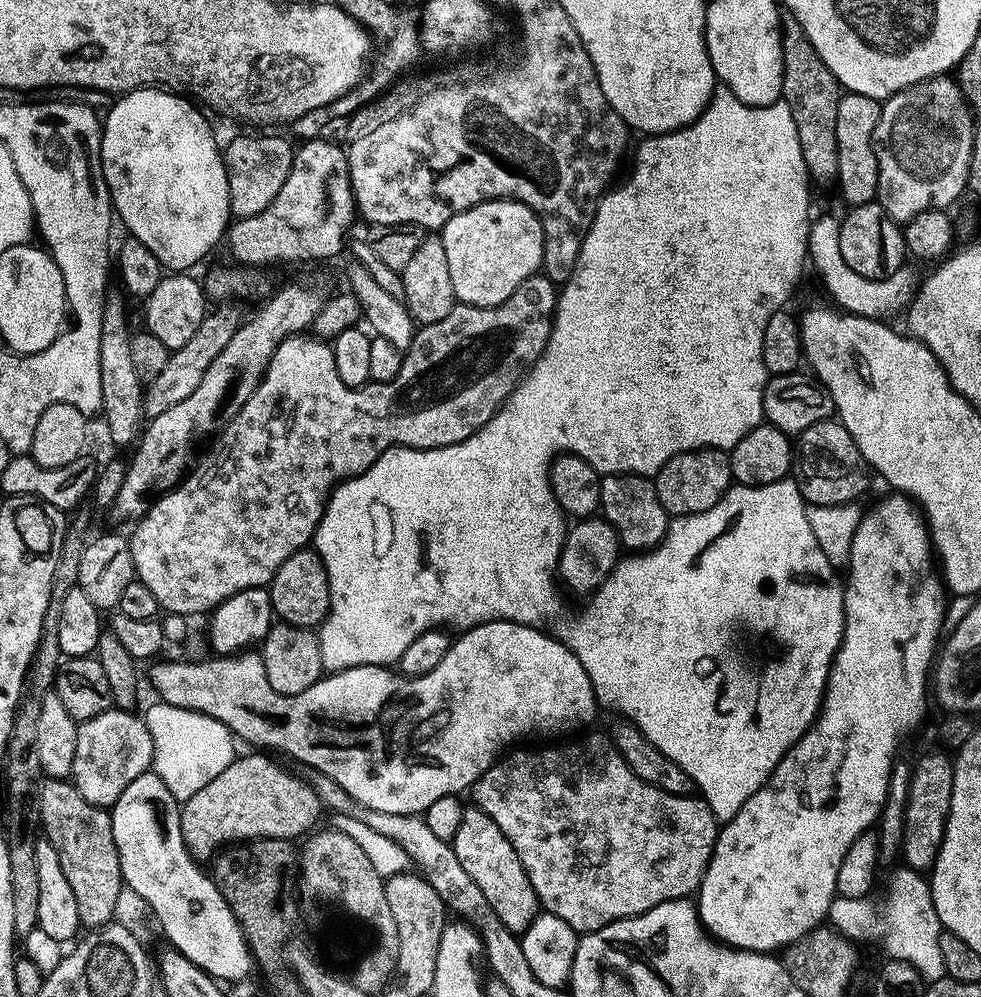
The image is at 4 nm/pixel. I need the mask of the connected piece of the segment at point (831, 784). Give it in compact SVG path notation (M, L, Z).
M888 494L876 505L872 512L865 511L860 517L860 524L854 530L853 542L849 548L846 570L846 587L844 590L844 633L840 639L840 646L832 658L832 666L828 670L828 684L824 688L824 700L820 704L820 714L812 721L812 727L807 728L798 738L794 746L778 762L770 778L750 797L734 814L732 820L727 821L719 829L716 846L712 850L712 857L708 869L698 889L698 911L700 920L715 939L731 944L733 948L745 948L755 952L779 953L793 944L807 932L814 931L825 923L828 910L833 899L838 896L836 883L838 882L838 866L842 866L842 858L846 858L846 850L854 843L858 834L869 831L879 821L884 803L888 801L888 780L892 776L896 751L900 748L900 739L907 732L912 732L924 720L928 712L928 696L930 700L930 673L934 668L934 657L938 652L938 645L942 640L944 628L944 611L948 608L948 600L944 597L946 585L934 571L934 549L932 538L928 534L928 525L923 511L918 510L917 501L907 494Z

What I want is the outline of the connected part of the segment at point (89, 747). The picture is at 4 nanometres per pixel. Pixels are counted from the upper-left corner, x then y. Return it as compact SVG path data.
M111 707L89 720L79 721L71 783L94 806L108 810L118 802L122 790L152 768L150 730L135 711Z

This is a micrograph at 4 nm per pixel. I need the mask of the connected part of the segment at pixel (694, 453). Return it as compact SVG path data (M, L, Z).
M701 446L689 452L679 452L660 467L654 477L656 494L669 517L689 516L702 510L710 510L714 502L724 497L733 487L732 462L725 449L715 446Z

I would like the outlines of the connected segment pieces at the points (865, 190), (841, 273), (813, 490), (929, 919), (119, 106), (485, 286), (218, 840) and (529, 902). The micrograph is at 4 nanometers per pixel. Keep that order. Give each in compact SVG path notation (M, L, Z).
M845 91L838 102L836 138L838 146L838 185L849 205L870 204L876 200L878 186L878 158L874 154L872 139L878 126L881 101L866 98L864 94Z
M828 214L816 217L809 223L808 229L808 253L812 262L820 274L827 290L834 298L835 304L841 311L849 315L866 317L868 319L885 319L890 314L901 312L912 302L915 290L918 286L915 272L901 266L894 274L885 280L864 278L851 270L842 256L841 246L838 243L840 233L840 220Z
M839 419L814 422L814 426L802 430L795 437L791 475L809 505L846 504L855 501L855 496L868 484L864 472L866 473L866 465L860 457L858 446Z
M900 866L900 869L888 880L888 893L882 896L882 902L888 906L888 916L884 916L884 928L888 928L888 940L892 940L892 952L896 952L894 960L910 962L924 976L925 981L945 979L946 973L942 962L942 946L940 933L942 925L938 918L938 910L934 910L932 885L921 873L914 868Z
M160 86L150 88L136 88L132 92L125 92L115 101L112 107L107 109L106 115L102 120L102 131L100 134L100 161L102 170L106 178L108 192L112 196L114 212L117 217L124 219L124 224L129 228L131 235L143 244L158 258L158 262L169 273L184 274L195 266L199 260L204 260L208 256L208 251L216 243L225 239L226 233L230 227L230 209L228 206L228 175L224 169L224 157L222 155L221 145L216 145L216 136L212 133L212 128L208 125L208 120L199 112L191 99L177 94L172 90L165 90Z
M483 200L481 204L450 217L439 237L442 246L446 246L450 282L454 282L454 294L461 304L473 304L479 308L498 306L506 302L522 282L537 275L544 263L544 225L540 217L519 200Z
M237 755L218 778L179 805L182 838L193 860L211 861L225 846L241 842L295 841L296 836L303 837L319 825L322 803L315 787L275 764L266 757L269 755L256 755L260 756Z
M465 807L462 826L458 826L458 834L454 834L450 843L454 854L458 854L458 862L462 862L466 874L474 878L474 886L482 890L482 898L486 898L488 908L502 922L502 926L523 934L538 915L538 901L522 862L518 862L518 854L514 854L514 846L510 846L506 834L498 830L498 822L494 822L494 818L480 808Z

